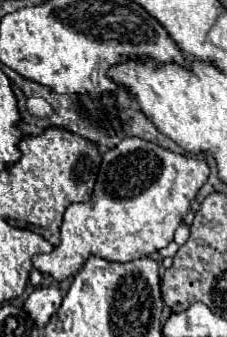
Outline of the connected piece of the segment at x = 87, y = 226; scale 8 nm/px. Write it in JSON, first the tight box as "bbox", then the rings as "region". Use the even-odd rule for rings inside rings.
{"bbox":[33,138,209,282],"region":[[[123,138],[113,150],[103,154],[93,198],[89,202],[71,204],[67,208],[61,224],[61,244],[51,254],[33,256],[33,266],[39,272],[51,274],[57,282],[61,282],[77,274],[77,270],[85,264],[85,260],[91,254],[113,262],[131,262],[165,248],[169,242],[173,242],[173,234],[177,226],[187,216],[191,200],[197,196],[199,188],[207,182],[207,176],[209,176],[209,166],[205,160],[175,154],[167,148],[161,148],[141,138]]]}

